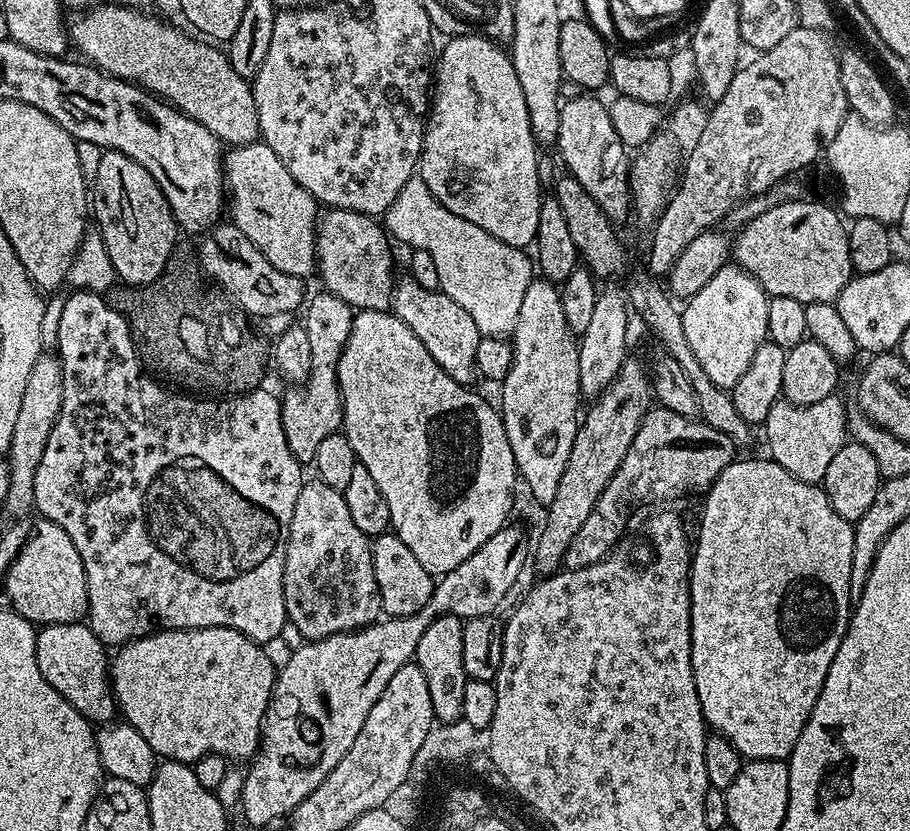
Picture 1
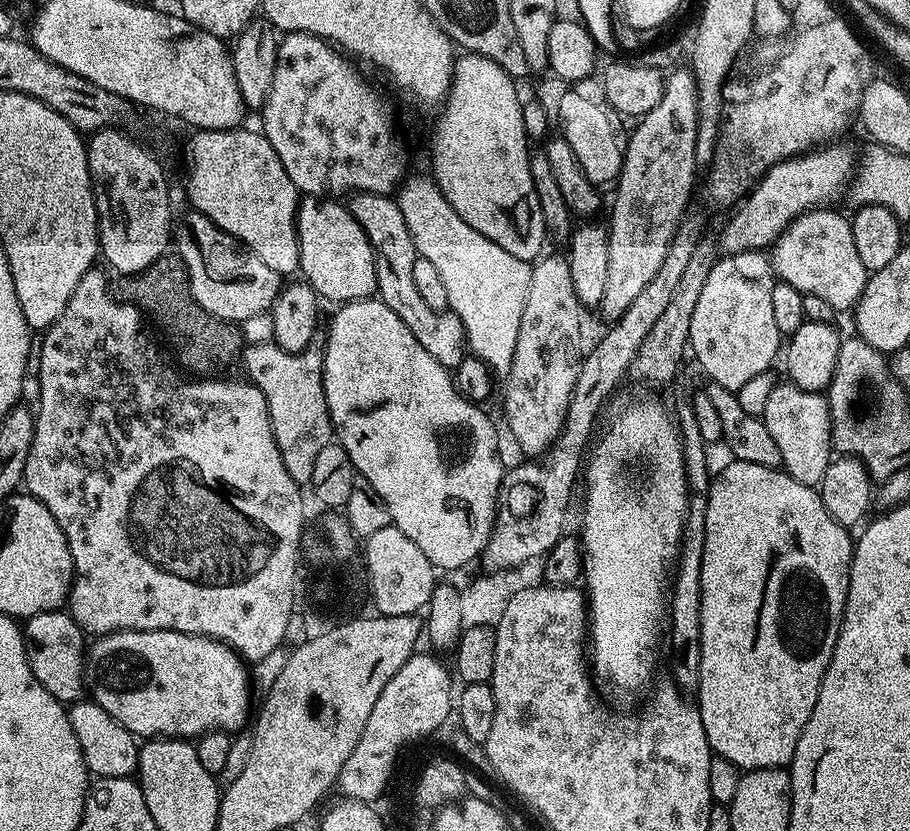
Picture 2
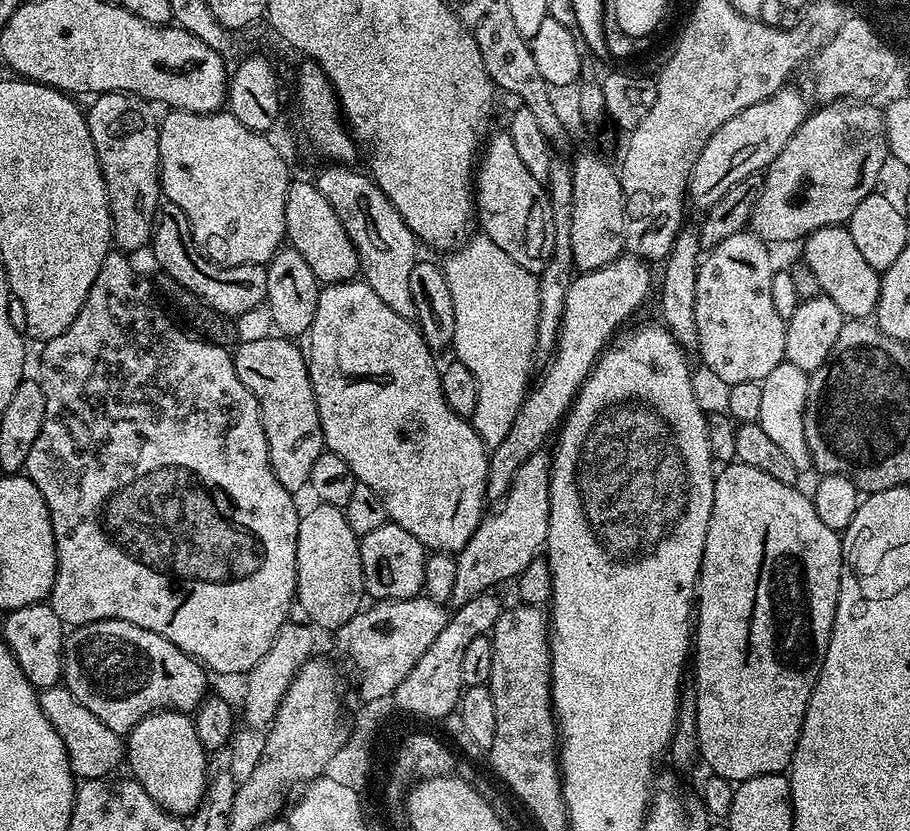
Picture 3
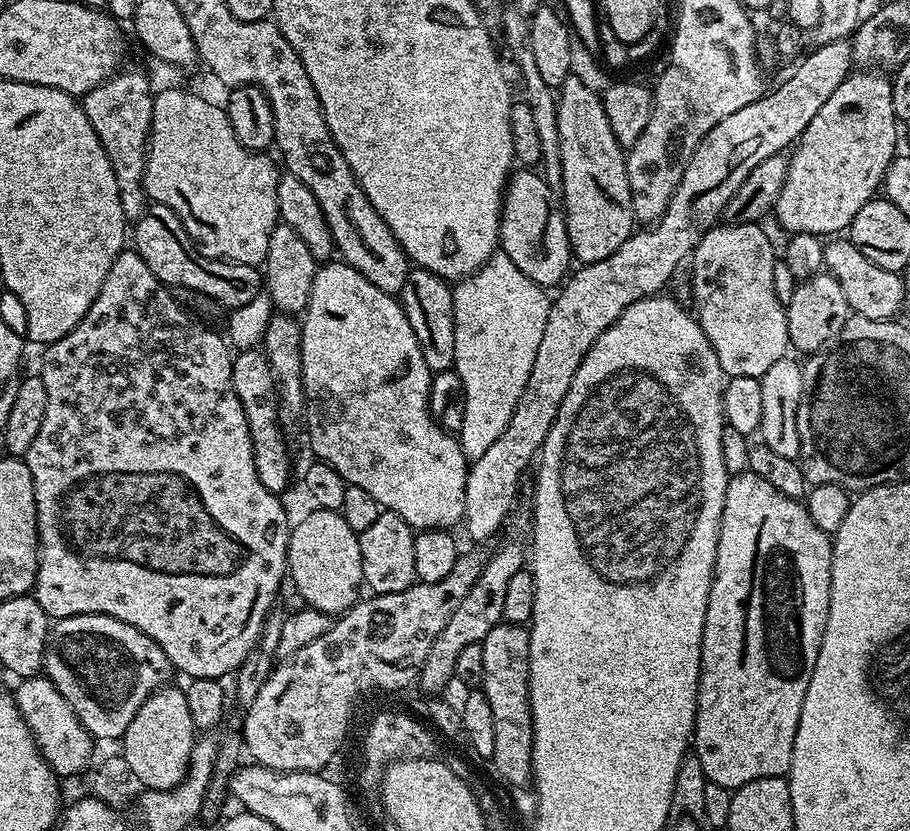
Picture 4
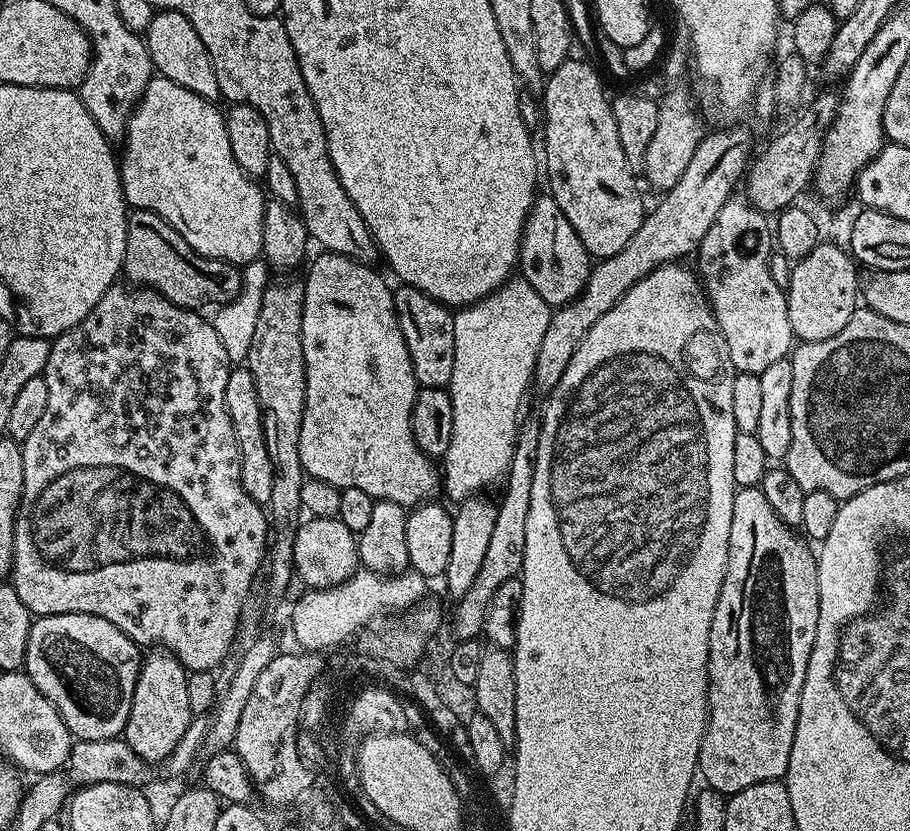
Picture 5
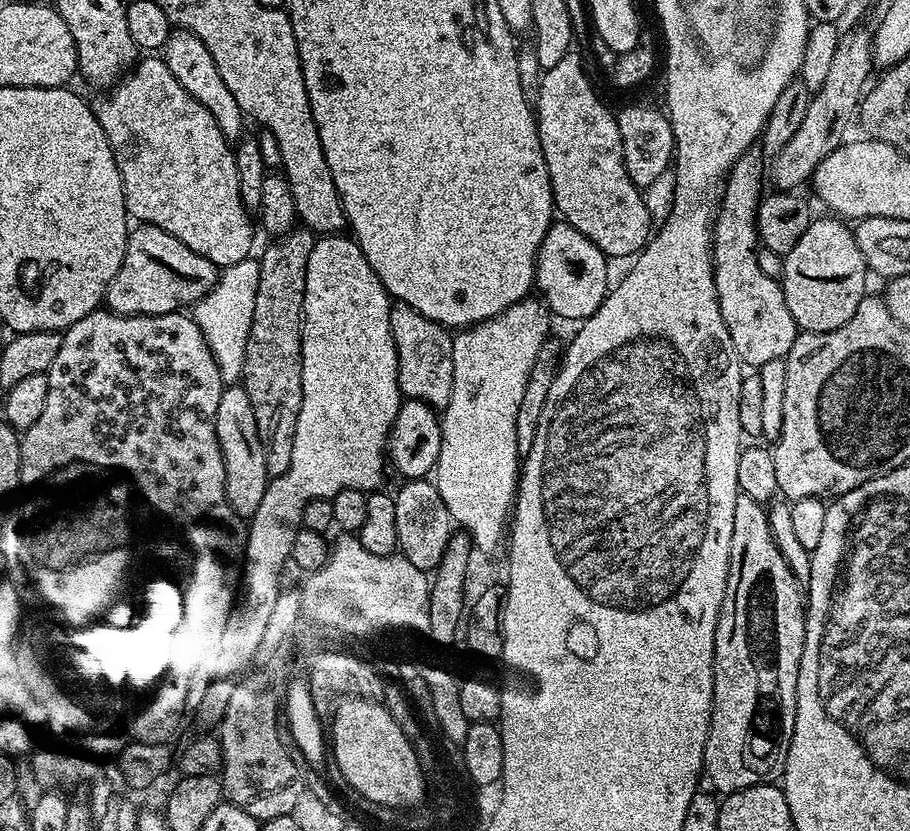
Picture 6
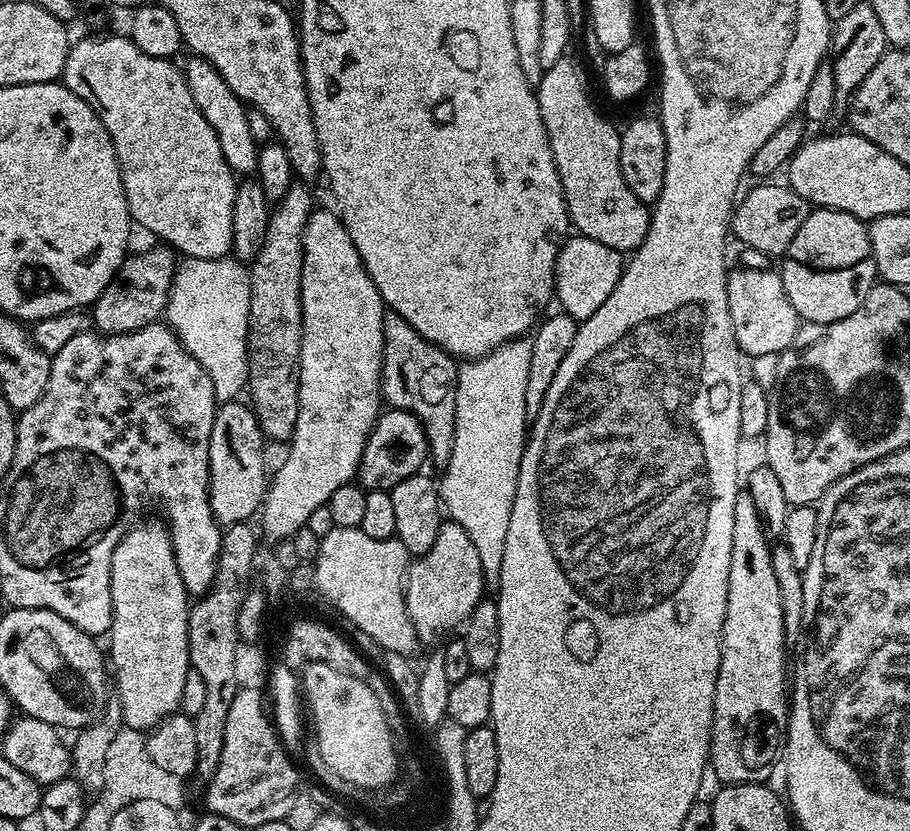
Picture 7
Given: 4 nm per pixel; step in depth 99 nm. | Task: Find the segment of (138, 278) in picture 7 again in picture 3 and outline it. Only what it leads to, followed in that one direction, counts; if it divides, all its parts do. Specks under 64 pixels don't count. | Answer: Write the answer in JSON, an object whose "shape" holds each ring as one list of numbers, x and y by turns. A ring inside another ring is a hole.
{"shape":[[167,202,156,209,154,231,150,241,150,249,160,263,160,272,174,278,188,292,196,295,213,312,219,312,225,318,241,316,246,310,254,310,265,303,267,271,259,264,230,264,221,266,207,259,192,238,190,222,178,206]]}

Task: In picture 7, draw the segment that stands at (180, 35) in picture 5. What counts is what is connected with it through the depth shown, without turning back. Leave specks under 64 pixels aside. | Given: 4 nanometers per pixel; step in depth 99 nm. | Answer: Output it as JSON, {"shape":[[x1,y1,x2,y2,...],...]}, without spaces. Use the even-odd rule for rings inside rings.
{"shape":[[195,54,187,58,189,60,182,64,184,81,186,86,190,86,190,98,194,98,194,106,202,110,202,118,206,118,214,134,218,134,218,146,222,146,222,158,226,158,228,165,237,174,255,173,260,148,254,140,254,135,250,134,244,101,238,98,238,94,234,94,234,90,230,90,230,86,226,86,222,74,218,74,213,64]]}

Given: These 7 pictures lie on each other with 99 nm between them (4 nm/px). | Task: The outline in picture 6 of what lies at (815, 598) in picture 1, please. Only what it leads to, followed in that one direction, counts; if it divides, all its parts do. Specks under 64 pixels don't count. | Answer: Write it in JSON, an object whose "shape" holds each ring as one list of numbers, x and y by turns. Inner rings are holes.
{"shape":[[743,494,737,495,734,502,734,534,730,542,730,562,728,563,728,585,722,602,722,610,716,627,714,638,714,694,712,695,712,721,708,727,706,750,704,751,704,772,706,780,717,793,737,792,750,786,771,784,779,781,784,774,784,763,790,750,790,742,794,734,794,718,796,717,796,691,798,690,798,666,802,662,802,646,804,645,804,618,806,600,802,595,801,581,794,578,786,558,778,550,774,538,770,534,767,511,754,498]]}

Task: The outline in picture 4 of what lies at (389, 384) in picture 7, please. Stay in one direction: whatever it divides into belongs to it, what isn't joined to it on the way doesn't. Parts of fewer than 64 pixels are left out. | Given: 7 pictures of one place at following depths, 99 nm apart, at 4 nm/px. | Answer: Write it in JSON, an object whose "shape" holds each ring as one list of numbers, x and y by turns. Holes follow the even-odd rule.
{"shape":[[413,267,406,274,406,282,398,294,400,305,404,308,406,318,410,322,410,330,414,330,414,338,418,338,418,350,422,350,422,358,426,358,426,366,433,374,447,372,456,363,454,358,454,302,449,281,426,270]]}

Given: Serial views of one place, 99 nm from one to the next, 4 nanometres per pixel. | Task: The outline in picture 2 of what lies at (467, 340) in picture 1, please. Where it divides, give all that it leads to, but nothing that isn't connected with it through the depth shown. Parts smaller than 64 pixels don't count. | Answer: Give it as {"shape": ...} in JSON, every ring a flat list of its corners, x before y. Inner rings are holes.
{"shape":[[357,192,349,200,352,201,347,201,346,207,361,224,373,248,374,266,377,270,375,295,383,304,390,306,390,310,394,310,394,314,398,314,402,322,406,322,410,334,414,334,414,338,422,342,422,347,426,349,426,354,430,354,430,358,434,358,446,369,456,369,458,362,462,362,466,355,464,327,458,314,451,310,439,312,431,309,414,287,412,267,417,258,416,247,402,218,399,203,383,192]]}

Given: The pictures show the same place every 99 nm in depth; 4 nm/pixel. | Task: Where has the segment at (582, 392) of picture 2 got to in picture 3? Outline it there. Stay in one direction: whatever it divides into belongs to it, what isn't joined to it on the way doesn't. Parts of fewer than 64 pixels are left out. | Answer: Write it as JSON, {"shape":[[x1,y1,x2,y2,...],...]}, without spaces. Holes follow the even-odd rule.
{"shape":[[541,450,530,454,508,483,508,493,499,501,497,512,489,511,478,530,456,556,458,574,454,577,451,603,459,606,489,591,491,584,515,581,530,562,541,555,550,530,550,478,552,457],[492,512,492,513,491,513]]}

